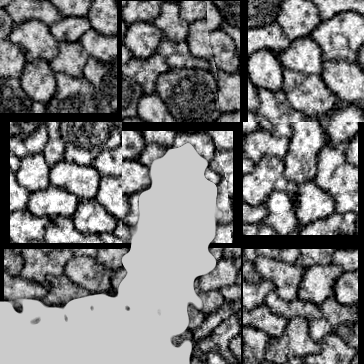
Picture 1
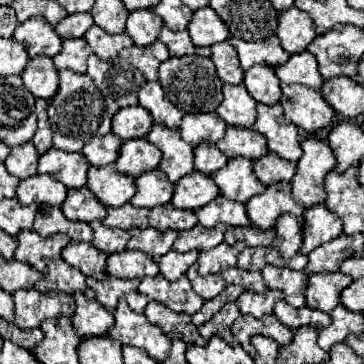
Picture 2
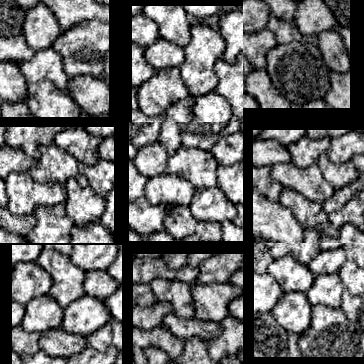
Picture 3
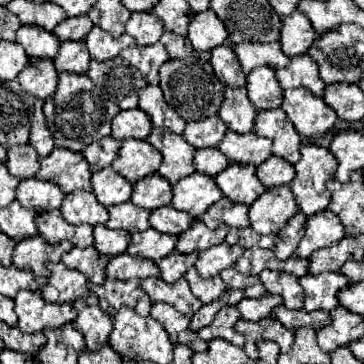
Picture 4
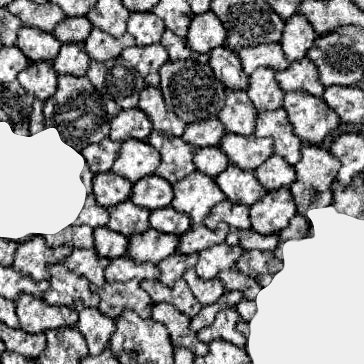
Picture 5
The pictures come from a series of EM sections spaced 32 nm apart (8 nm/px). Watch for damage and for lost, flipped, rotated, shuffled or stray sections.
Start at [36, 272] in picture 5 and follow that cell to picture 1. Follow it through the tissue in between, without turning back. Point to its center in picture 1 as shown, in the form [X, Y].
[39, 265]

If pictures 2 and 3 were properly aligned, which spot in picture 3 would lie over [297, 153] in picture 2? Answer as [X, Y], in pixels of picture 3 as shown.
[186, 37]

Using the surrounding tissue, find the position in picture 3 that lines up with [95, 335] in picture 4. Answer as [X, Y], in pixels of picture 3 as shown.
[87, 218]

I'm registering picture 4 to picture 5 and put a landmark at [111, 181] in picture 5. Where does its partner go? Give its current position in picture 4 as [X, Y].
[111, 181]

